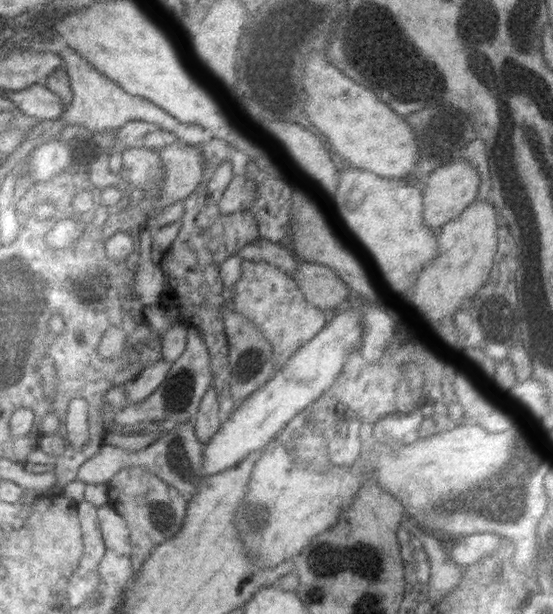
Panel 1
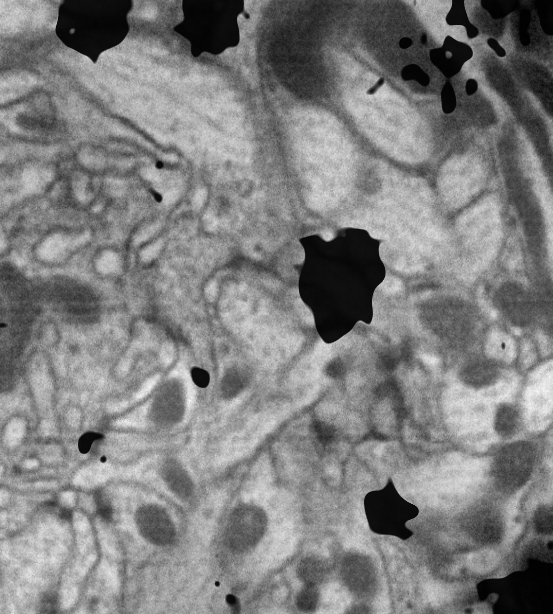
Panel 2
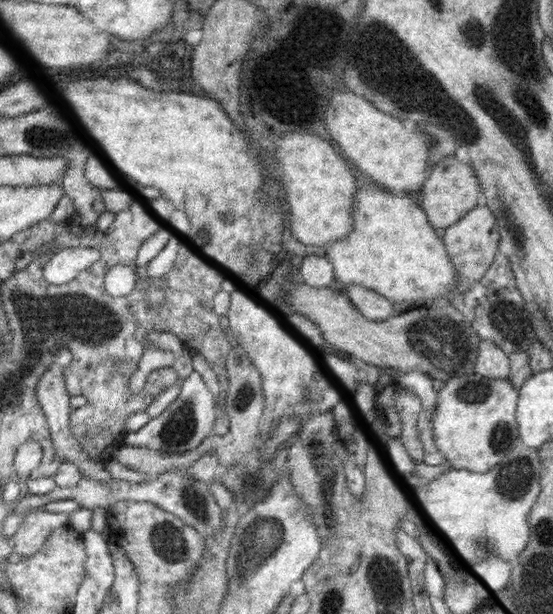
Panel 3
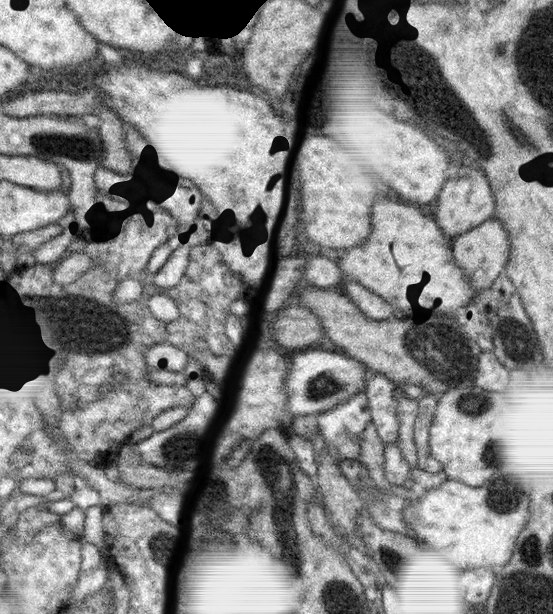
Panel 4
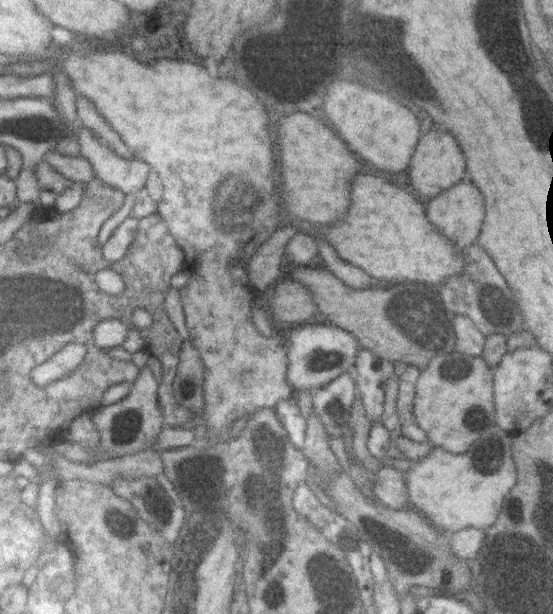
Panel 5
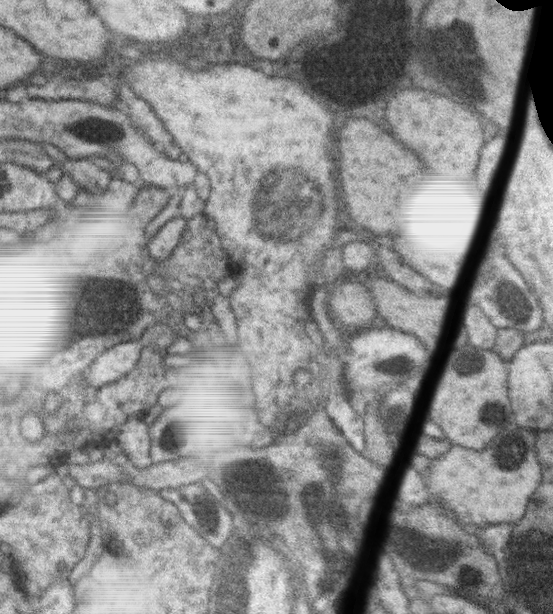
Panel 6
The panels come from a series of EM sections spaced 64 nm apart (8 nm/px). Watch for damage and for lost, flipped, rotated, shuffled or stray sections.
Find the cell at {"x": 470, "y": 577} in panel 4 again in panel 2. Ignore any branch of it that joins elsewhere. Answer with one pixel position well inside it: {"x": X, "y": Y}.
{"x": 472, "y": 563}

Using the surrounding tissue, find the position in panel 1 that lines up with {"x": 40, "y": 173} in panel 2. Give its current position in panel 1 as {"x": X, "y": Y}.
{"x": 55, "y": 158}

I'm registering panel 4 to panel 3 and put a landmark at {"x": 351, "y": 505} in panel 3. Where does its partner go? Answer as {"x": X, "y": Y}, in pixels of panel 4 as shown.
{"x": 308, "y": 528}

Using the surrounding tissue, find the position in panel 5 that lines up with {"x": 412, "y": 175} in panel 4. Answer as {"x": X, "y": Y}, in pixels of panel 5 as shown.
{"x": 379, "y": 144}

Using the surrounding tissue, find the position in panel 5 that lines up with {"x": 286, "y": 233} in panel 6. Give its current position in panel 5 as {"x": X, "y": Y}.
{"x": 237, "y": 230}

